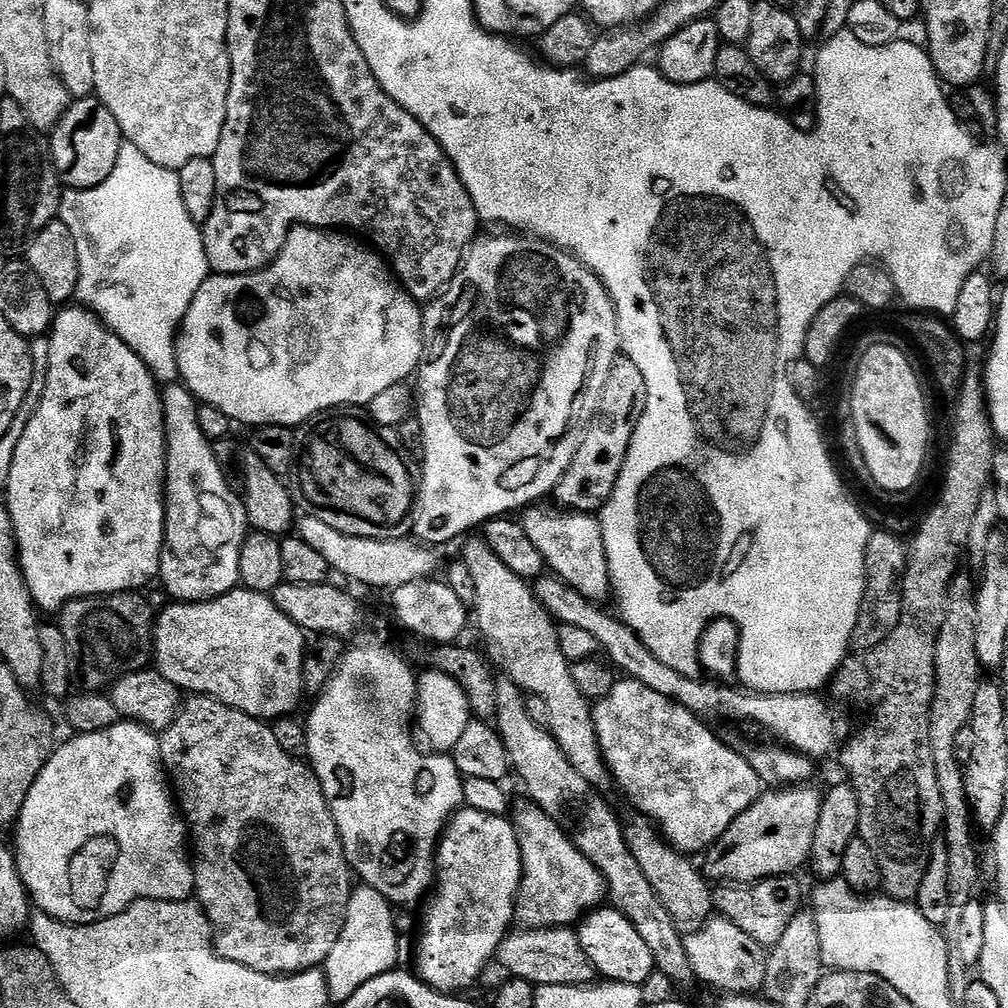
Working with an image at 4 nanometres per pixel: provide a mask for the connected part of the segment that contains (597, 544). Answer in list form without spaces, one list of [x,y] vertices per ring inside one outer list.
[[[529,506],[523,509],[522,523],[526,538],[534,542],[534,546],[542,554],[545,565],[587,600],[604,602],[607,596],[609,599],[612,579],[599,515],[561,510],[556,506],[540,507],[544,506]]]

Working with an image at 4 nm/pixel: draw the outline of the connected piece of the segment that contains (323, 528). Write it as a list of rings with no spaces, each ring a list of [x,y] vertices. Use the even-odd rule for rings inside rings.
[[[315,514],[301,515],[298,520],[298,535],[305,540],[322,558],[326,558],[333,573],[341,572],[348,580],[357,580],[368,588],[385,588],[391,590],[406,582],[426,580],[437,575],[436,567],[440,560],[436,557],[437,549],[421,544],[412,538],[399,540],[371,540],[342,534],[334,526],[326,526]],[[408,539],[408,540],[407,540]]]

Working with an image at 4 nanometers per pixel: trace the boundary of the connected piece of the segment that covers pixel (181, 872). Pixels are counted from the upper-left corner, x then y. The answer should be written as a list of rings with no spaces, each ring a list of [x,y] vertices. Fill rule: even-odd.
[[[121,722],[110,726],[106,730],[98,730],[94,734],[85,736],[76,734],[59,745],[53,752],[42,774],[30,786],[30,794],[26,798],[26,806],[22,806],[22,814],[14,825],[16,844],[14,855],[17,870],[25,890],[31,897],[31,903],[39,911],[45,912],[55,920],[64,924],[92,924],[95,920],[105,920],[114,914],[124,912],[136,900],[187,900],[193,895],[196,886],[194,860],[190,855],[190,836],[186,831],[186,821],[178,811],[177,801],[174,799],[173,789],[170,787],[169,777],[164,770],[164,763],[160,760],[160,741],[157,733],[143,724]]]

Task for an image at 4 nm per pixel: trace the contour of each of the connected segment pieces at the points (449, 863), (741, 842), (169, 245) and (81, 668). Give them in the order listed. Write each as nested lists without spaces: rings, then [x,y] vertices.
[[[461,807],[448,821],[440,838],[440,847],[436,849],[436,882],[424,912],[420,941],[416,944],[415,975],[445,994],[460,994],[463,988],[470,987],[483,974],[488,959],[499,953],[500,943],[513,927],[516,895],[523,873],[515,823],[507,815],[495,816],[477,808]]]
[[[811,783],[776,786],[765,791],[745,812],[738,814],[734,822],[711,848],[707,849],[708,861],[702,864],[702,871],[709,881],[734,884],[755,884],[758,880],[769,880],[771,876],[791,876],[809,863],[814,846],[814,830],[818,830],[818,814],[822,799],[821,789],[811,788]]]
[[[125,143],[106,182],[93,188],[68,190],[61,195],[58,218],[70,226],[70,234],[74,234],[78,246],[80,273],[75,299],[83,307],[92,309],[115,336],[122,338],[122,342],[142,358],[156,381],[164,386],[177,383],[180,371],[176,338],[180,324],[186,318],[186,310],[190,310],[190,302],[194,302],[194,294],[198,294],[202,282],[210,275],[204,233],[182,202],[179,175],[171,168],[150,162],[142,150]]]
[[[139,591],[134,592],[116,592],[113,596],[83,596],[77,600],[70,600],[58,613],[59,631],[64,634],[64,641],[66,642],[66,650],[70,658],[70,666],[74,673],[75,679],[84,683],[83,687],[88,690],[108,690],[117,680],[121,680],[123,676],[129,676],[131,672],[145,671],[153,663],[154,660],[154,645],[156,642],[156,617],[157,613],[152,612],[152,604]]]

